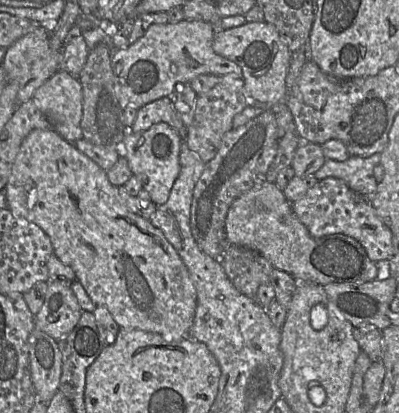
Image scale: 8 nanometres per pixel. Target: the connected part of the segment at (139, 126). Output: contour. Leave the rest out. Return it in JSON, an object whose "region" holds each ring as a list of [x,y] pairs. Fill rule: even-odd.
{"region":[[[169,97],[157,99],[138,109],[136,119],[129,128],[132,133],[144,132],[152,125],[164,122],[175,129],[181,139],[186,141],[187,129],[177,115]]]}

